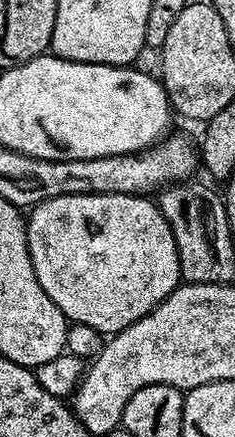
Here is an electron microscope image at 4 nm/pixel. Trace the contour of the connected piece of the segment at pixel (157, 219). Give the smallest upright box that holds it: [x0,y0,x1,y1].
[27,194,183,336]

